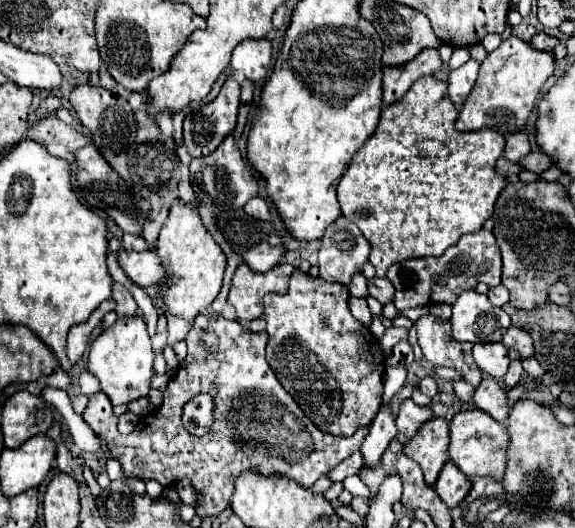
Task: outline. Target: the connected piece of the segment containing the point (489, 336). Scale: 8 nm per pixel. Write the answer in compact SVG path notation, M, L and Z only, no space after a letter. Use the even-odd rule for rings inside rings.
M473 289L463 291L453 303L453 337L469 343L495 343L511 327L509 315Z

